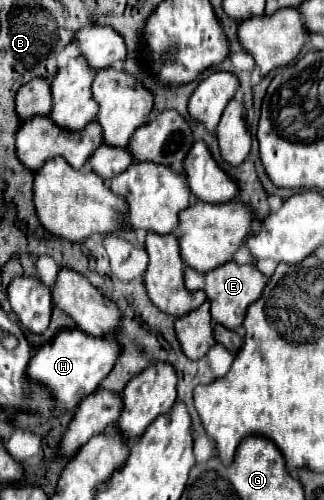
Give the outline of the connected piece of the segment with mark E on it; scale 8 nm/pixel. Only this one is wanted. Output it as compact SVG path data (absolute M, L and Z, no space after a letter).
M229 261L229 263L221 265L219 269L213 269L213 271L207 271L207 273L197 273L191 267L185 269L185 285L187 285L187 289L203 289L207 293L207 297L211 299L211 315L213 315L213 319L217 323L225 325L227 329L233 329L233 331L241 327L247 307L261 297L261 291L267 285L267 281L269 279L251 263L239 265L235 261Z

